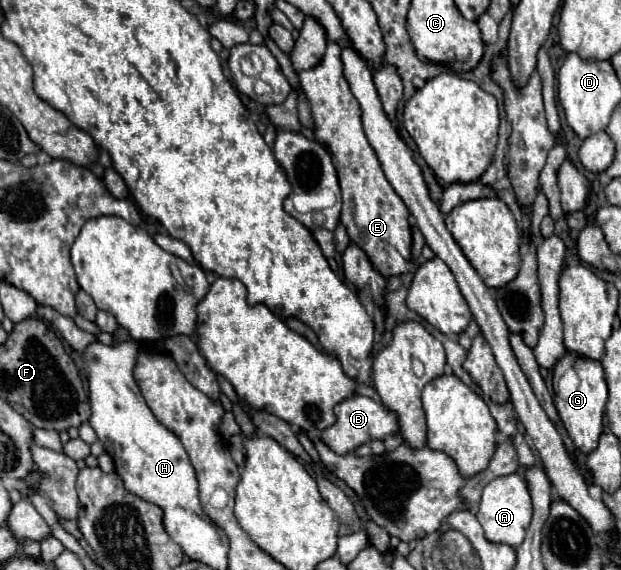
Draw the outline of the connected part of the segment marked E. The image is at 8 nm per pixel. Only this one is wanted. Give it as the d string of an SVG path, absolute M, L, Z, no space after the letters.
M328 42L322 62L312 70L300 72L300 84L312 106L312 118L316 124L314 136L320 144L328 144L332 150L332 162L336 166L338 182L342 188L340 222L346 226L350 240L368 254L370 262L384 278L410 272L414 268L410 260L410 212L386 180L380 160L366 140L360 120L360 104L350 92L348 80L344 76L340 44Z

